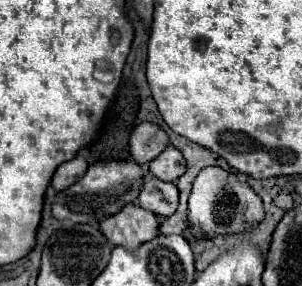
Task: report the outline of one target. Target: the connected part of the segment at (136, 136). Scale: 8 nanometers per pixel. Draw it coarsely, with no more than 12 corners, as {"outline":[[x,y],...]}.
{"outline":[[138,123],[128,147],[134,163],[146,165],[168,145],[154,123]]}

